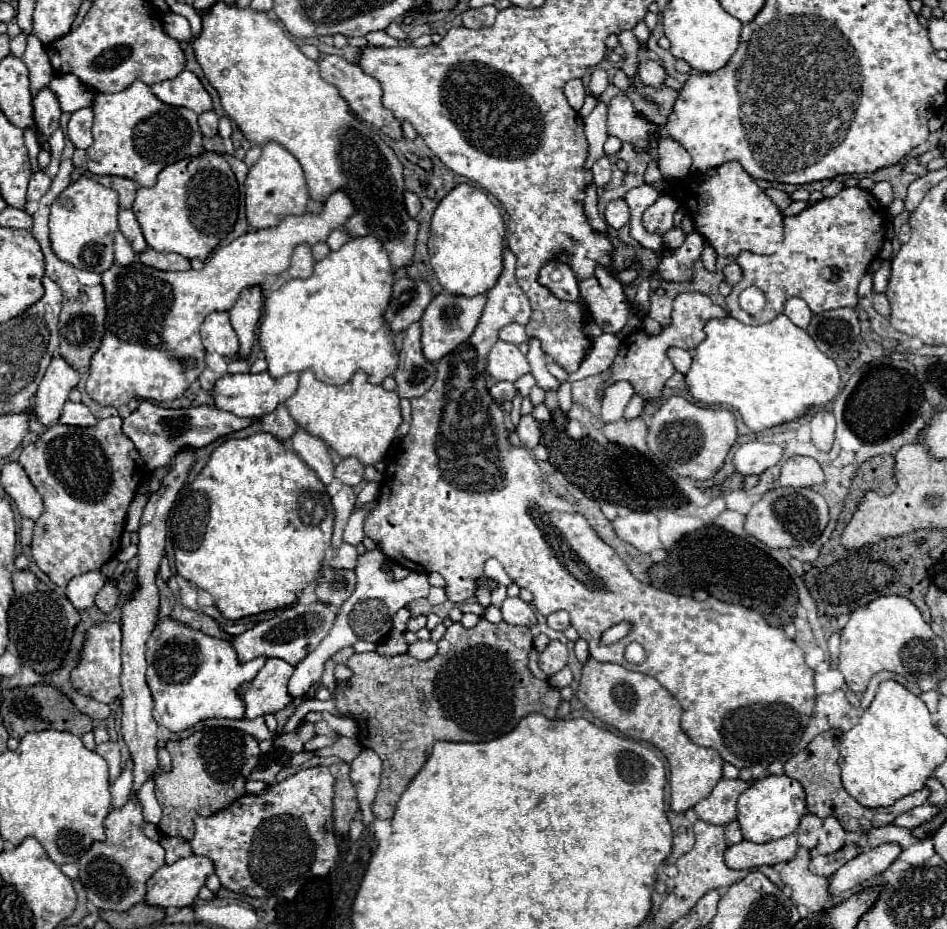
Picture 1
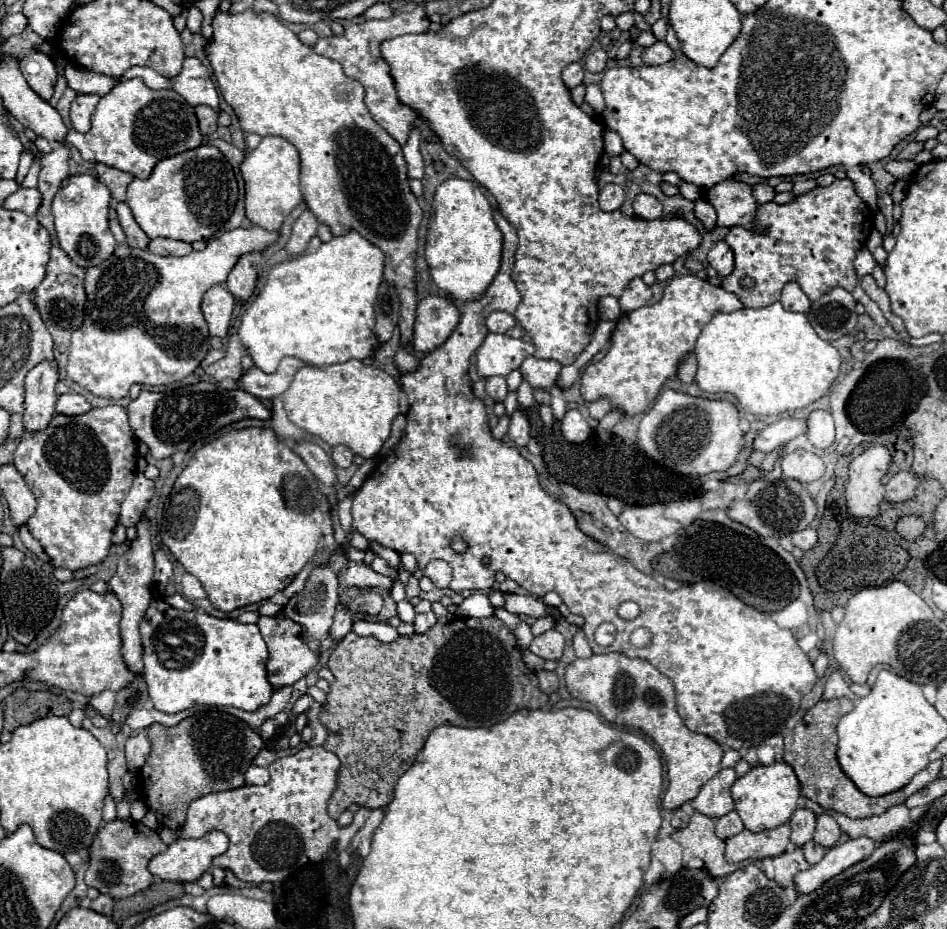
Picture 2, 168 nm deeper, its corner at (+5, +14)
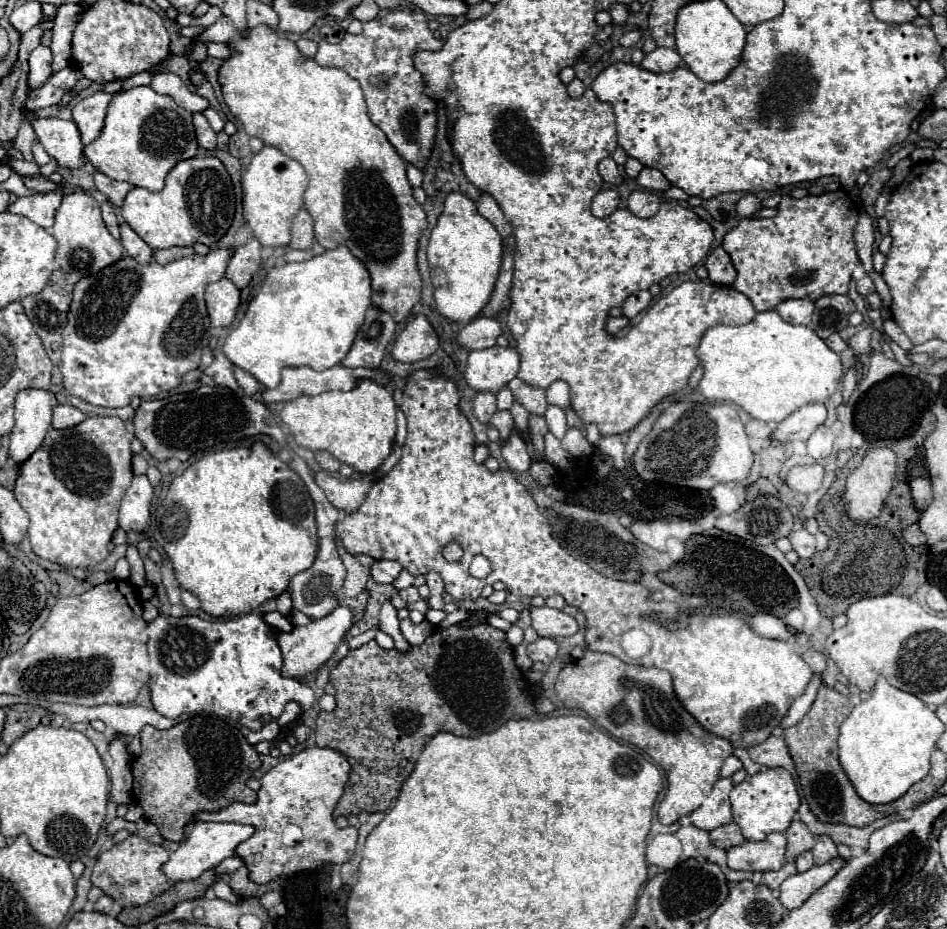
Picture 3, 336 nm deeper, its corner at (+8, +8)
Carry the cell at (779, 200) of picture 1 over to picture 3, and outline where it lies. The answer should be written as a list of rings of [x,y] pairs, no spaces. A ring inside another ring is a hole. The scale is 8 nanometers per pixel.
[[[745,194],[741,200],[739,200],[739,204],[737,204],[737,214],[739,216],[753,216],[757,210],[761,210],[761,202],[759,202],[759,198],[757,196],[753,196],[753,194]]]

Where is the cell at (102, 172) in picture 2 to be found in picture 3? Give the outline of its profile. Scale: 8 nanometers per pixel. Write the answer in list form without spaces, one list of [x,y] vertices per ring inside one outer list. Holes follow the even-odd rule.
[[[95,172],[95,186],[97,190],[101,190],[115,206],[121,206],[127,192],[133,188],[129,182],[117,182],[109,176],[105,176],[103,172]]]

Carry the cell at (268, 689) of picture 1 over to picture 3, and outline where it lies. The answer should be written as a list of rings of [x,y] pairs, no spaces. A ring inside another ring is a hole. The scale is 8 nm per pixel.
[[[337,606],[331,614],[319,618],[319,620],[313,620],[311,624],[303,626],[303,628],[293,628],[293,632],[289,632],[289,634],[279,632],[277,640],[279,640],[281,652],[283,652],[283,676],[305,678],[307,674],[315,672],[321,664],[325,664],[333,656],[339,642],[343,640],[347,630],[351,630],[353,626],[355,626],[355,618],[353,618],[351,608]]]

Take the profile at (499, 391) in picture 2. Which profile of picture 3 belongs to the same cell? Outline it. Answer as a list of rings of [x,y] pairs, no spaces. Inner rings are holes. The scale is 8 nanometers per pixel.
[[[481,392],[477,394],[475,402],[473,402],[473,414],[477,416],[479,422],[487,424],[491,420],[491,416],[495,414],[497,406],[495,406],[495,394],[491,392]]]

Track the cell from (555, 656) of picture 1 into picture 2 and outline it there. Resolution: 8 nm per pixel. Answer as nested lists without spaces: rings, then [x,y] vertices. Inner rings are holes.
[[[548,630],[542,636],[536,636],[530,644],[530,652],[544,660],[560,660],[564,652],[564,636],[558,630]]]

